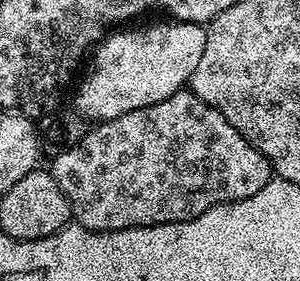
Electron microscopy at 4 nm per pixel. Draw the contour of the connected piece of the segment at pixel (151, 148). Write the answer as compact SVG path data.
M181 90L162 102L154 102L154 106L142 106L142 110L130 110L130 114L122 114L113 120L105 120L89 127L88 133L78 143L55 153L56 161L50 165L52 176L58 182L62 194L72 207L72 220L81 224L88 232L117 232L123 228L145 228L155 224L173 224L179 220L189 220L206 210L210 210L214 204L233 204L235 200L250 198L250 194L258 194L262 186L266 186L274 178L272 164L258 151L253 144L246 142L242 134L214 106L202 102L191 90Z

